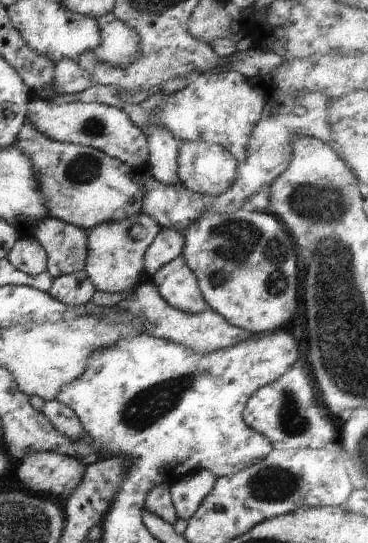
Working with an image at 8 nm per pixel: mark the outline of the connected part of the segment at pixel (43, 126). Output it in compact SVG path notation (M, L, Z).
M33 95L27 103L27 121L48 139L84 145L103 151L106 155L127 163L130 167L145 168L149 156L148 142L144 132L117 106L98 102L72 102L56 105Z

